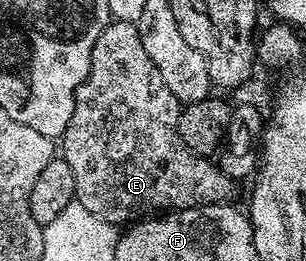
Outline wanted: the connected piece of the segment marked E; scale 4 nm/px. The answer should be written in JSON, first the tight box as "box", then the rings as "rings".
{"box":[62,20,237,227],"rings":[[[109,20],[108,26],[94,43],[90,71],[78,87],[74,99],[74,115],[62,138],[62,156],[74,171],[75,204],[86,207],[98,219],[117,227],[135,223],[161,211],[193,209],[203,205],[222,205],[233,200],[237,182],[220,170],[219,164],[207,156],[190,151],[176,130],[182,103],[162,83],[154,59],[146,55],[142,39],[131,21]]]}

